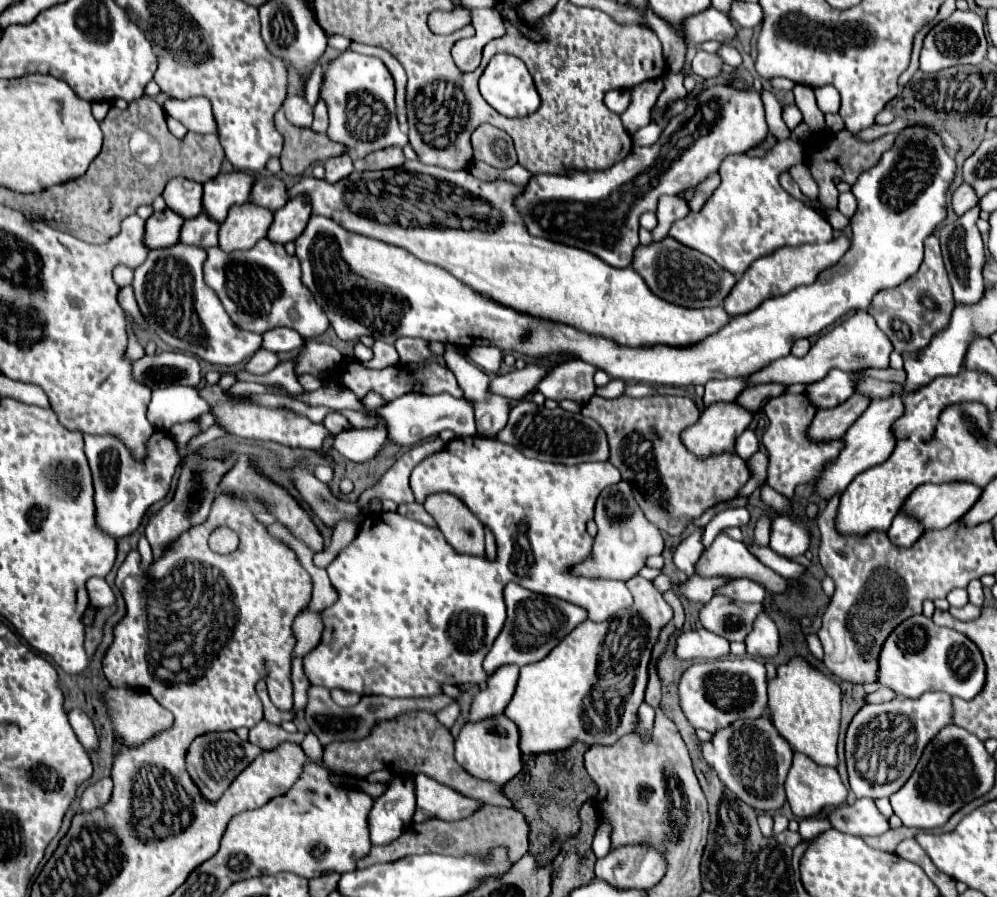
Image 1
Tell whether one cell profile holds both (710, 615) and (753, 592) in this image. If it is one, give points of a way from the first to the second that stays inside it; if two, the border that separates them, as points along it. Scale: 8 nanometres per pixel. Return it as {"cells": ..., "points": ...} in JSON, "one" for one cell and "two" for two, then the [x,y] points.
{"cells":"two","points":[[717,594],[728,596],[732,599],[737,599],[746,603],[765,602]]}

